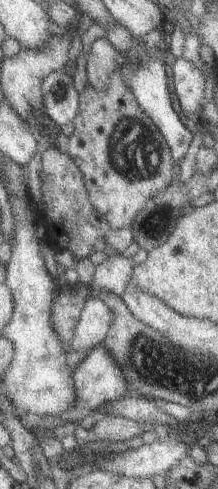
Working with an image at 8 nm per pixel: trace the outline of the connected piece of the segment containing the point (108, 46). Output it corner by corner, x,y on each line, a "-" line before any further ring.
100,37
91,44
87,52
87,80
88,85
97,90
103,90
109,82
109,76
120,65
121,53
105,38

